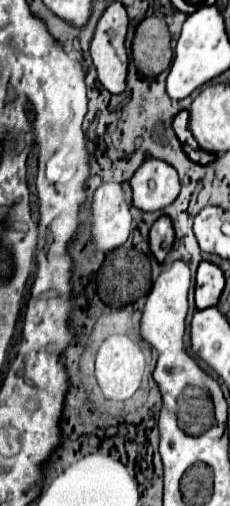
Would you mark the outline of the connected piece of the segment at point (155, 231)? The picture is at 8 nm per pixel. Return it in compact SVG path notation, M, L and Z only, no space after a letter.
M162 215L150 229L150 249L154 253L154 257L158 259L158 263L164 263L168 251L172 249L174 243L174 227L170 217Z

